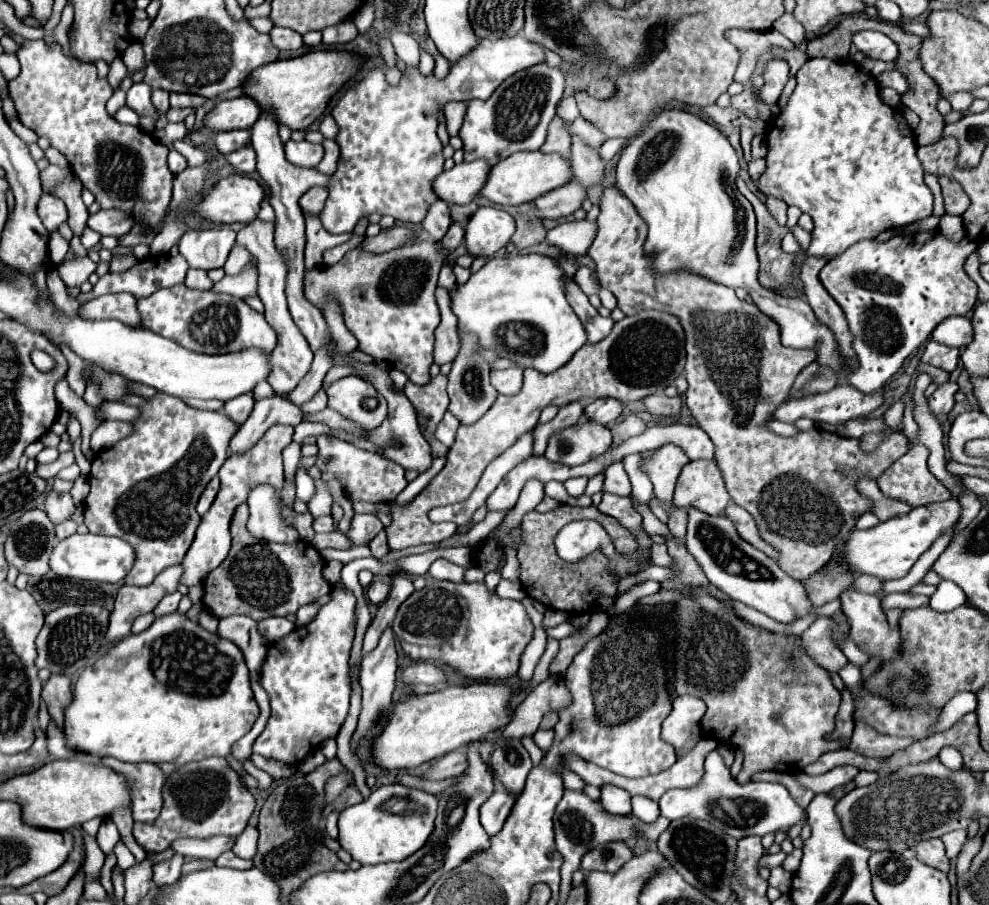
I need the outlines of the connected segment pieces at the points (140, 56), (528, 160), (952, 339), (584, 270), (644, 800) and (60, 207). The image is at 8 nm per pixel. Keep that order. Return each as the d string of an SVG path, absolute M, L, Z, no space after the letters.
M139 41L130 43L122 56L122 60L129 72L139 71L145 66L144 51Z
M542 151L512 153L508 159L496 163L492 167L488 183L484 185L480 197L486 197L500 205L520 205L520 203L530 203L530 201L538 199L540 195L546 195L552 189L564 187L572 179L574 179L572 167L562 155L542 153Z
M950 317L944 319L934 331L932 331L932 339L938 343L944 343L948 347L966 347L968 343L972 343L972 323L968 317Z
M585 266L578 269L574 281L578 283L578 287L590 297L590 295L598 295L600 293L600 281L598 281L598 275L596 271L592 271Z
M634 795L632 797L632 815L638 817L640 821L644 821L644 823L654 823L658 819L658 815L660 815L658 803L648 799L648 797Z
M42 193L36 211L38 211L38 217L42 219L42 223L46 225L48 231L58 229L58 225L68 219L68 211L66 211L64 201L58 199L58 197L54 197L54 195Z

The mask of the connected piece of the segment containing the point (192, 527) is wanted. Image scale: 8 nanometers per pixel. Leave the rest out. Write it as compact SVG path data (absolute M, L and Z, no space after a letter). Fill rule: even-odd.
M158 393L142 407L142 415L134 423L134 433L94 457L88 475L90 495L84 505L84 523L92 533L120 537L136 549L136 565L126 575L124 583L150 585L162 569L182 563L200 525L196 503L226 461L226 449L236 431L236 423L232 423L224 413L192 409L176 397Z

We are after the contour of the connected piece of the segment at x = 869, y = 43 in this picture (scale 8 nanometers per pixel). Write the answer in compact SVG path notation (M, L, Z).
M860 31L854 35L854 45L858 51L866 53L872 59L880 61L894 61L898 57L896 43L878 31Z

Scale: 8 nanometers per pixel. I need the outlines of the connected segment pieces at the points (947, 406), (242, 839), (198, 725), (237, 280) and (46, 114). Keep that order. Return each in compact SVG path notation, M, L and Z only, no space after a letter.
M952 381L940 385L940 387L934 391L934 395L928 399L930 411L932 411L934 415L950 413L952 407L954 407L954 393L956 393L956 391L958 391L958 385L952 383Z
M247 825L244 833L236 839L234 843L234 853L242 859L252 859L252 855L257 851L257 841L259 832L256 827Z
M170 613L164 617L158 617L146 631L142 633L132 633L128 637L124 637L124 641L118 641L114 647L110 647L102 657L98 657L92 665L88 665L74 687L72 693L72 703L64 709L64 733L66 733L66 745L78 753L90 755L94 759L104 759L104 757L116 757L120 761L128 761L128 763L140 763L140 761L150 761L150 763L176 763L178 767L190 763L190 761L202 761L208 759L212 755L216 757L228 757L232 745L244 737L254 721L258 719L260 711L256 705L256 699L252 695L250 689L250 681L248 681L248 669L242 657L242 651L228 639L222 639L216 633L208 633L206 629L202 629L198 623L190 621L186 615L182 613Z
M248 265L236 277L226 275L222 281L214 283L212 291L226 293L226 295L232 295L232 297L238 297L238 299L246 299L246 297L256 295L256 267L254 265Z
M24 41L16 57L20 61L20 75L8 83L8 93L14 99L18 119L32 129L36 135L50 139L50 145L56 147L66 159L72 173L82 181L82 185L96 197L102 209L120 209L134 215L134 223L142 227L156 227L166 215L166 209L172 199L172 179L174 175L168 169L166 157L168 147L154 139L150 133L134 125L122 125L106 113L106 101L112 97L114 89L102 77L98 77L94 63L80 63L62 53L62 47L56 45L48 49L40 41Z

